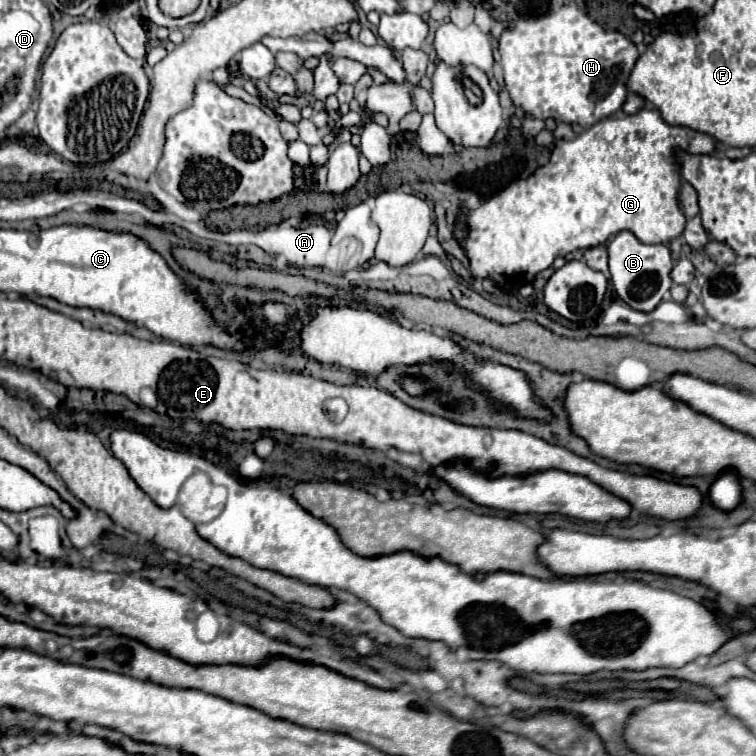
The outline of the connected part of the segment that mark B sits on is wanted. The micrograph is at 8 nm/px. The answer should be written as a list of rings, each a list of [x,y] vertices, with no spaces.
[[[620,232],[608,244],[608,264],[610,278],[616,294],[632,308],[650,312],[662,302],[664,294],[670,290],[670,270],[672,258],[666,244],[644,244],[632,232]]]

